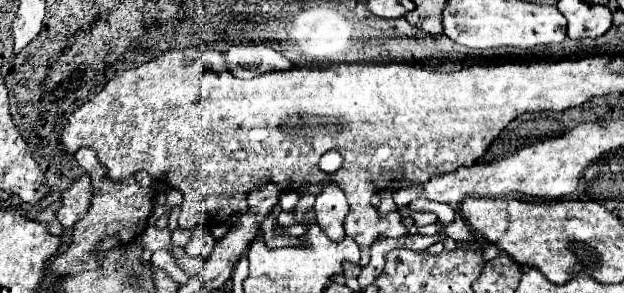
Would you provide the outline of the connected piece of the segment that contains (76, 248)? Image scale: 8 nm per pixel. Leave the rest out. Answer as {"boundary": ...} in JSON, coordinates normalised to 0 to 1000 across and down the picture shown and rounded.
{"boundary":[[[127,509],[120,522],[123,556],[146,597],[149,611],[149,686],[146,686],[146,720],[143,734],[133,741],[133,754],[120,761],[117,775],[117,829],[111,836],[111,850],[104,863],[98,863],[95,877],[88,877],[79,904],[82,932],[95,932],[95,939],[120,939],[123,925],[143,925],[152,918],[159,904],[159,884],[149,884],[149,863],[155,857],[159,829],[168,809],[181,809],[188,802],[194,816],[197,836],[210,829],[216,809],[223,809],[232,775],[236,775],[236,747],[245,727],[245,672],[239,672],[242,645],[239,638],[226,638],[216,618],[216,597],[197,611],[197,618],[181,618],[171,604],[171,577],[159,556],[155,522],[149,509]]]}

